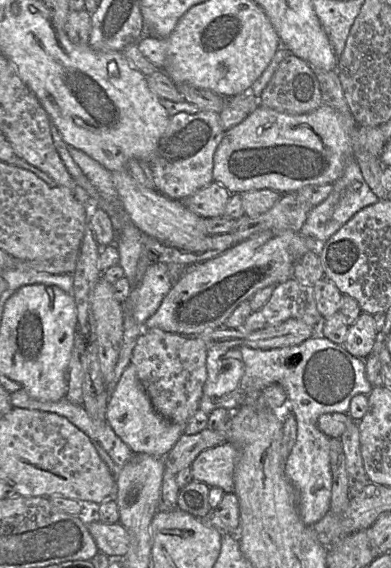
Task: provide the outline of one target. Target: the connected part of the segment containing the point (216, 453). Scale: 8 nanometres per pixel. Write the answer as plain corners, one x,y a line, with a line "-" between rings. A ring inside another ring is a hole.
229,441
202,451
191,464
194,481
209,487
220,487
225,493
234,493
234,469
239,451

